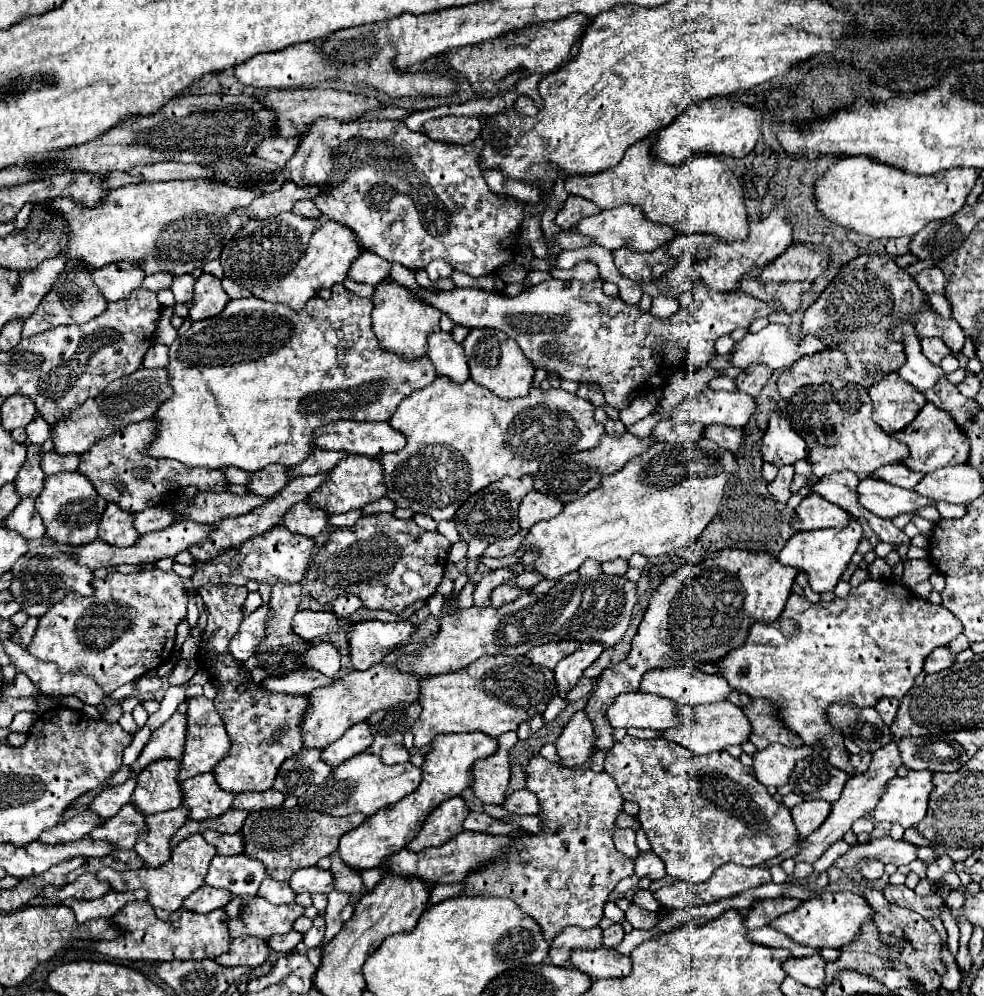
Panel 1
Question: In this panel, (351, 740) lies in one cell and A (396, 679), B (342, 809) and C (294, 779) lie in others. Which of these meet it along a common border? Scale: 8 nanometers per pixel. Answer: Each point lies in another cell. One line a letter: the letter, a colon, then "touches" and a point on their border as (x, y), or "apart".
A: touches (344, 732)
B: touches (351, 757)
C: touches (326, 761)

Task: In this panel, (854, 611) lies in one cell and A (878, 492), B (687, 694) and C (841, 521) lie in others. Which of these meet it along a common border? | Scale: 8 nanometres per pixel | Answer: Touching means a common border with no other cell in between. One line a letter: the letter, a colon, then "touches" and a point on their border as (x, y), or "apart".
A: apart
B: touches (727, 680)
C: apart

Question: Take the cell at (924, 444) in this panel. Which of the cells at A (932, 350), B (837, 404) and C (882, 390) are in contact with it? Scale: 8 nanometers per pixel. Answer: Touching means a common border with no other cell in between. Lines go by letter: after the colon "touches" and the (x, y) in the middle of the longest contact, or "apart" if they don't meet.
A: apart
B: touches (904, 443)
C: touches (912, 420)

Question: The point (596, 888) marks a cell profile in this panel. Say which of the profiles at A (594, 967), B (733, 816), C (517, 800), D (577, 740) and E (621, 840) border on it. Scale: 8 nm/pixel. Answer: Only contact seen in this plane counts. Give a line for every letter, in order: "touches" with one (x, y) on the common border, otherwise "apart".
A: apart
B: touches (616, 785)
C: touches (536, 797)
D: touches (571, 767)
E: touches (618, 848)

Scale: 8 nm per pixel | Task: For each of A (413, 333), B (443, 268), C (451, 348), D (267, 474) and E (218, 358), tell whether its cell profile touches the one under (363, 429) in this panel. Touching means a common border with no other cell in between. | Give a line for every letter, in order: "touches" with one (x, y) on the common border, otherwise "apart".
A: apart
B: apart
C: apart
D: apart
E: touches (345, 419)

